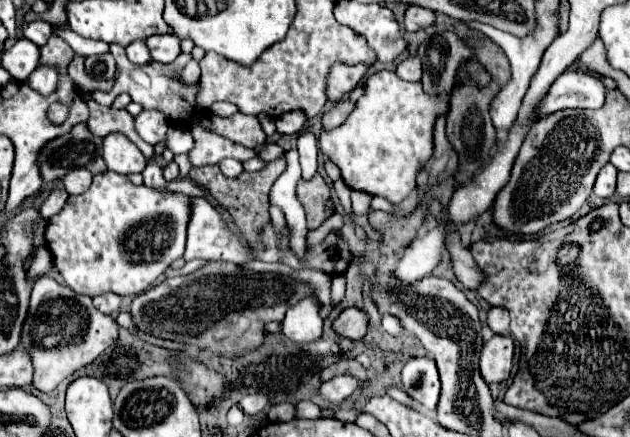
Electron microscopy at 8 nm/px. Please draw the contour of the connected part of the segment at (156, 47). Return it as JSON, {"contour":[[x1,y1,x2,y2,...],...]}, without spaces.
{"contour":[[153,35,147,39,147,47,153,61,167,65,169,61,175,61,181,53,181,39,177,35]]}

